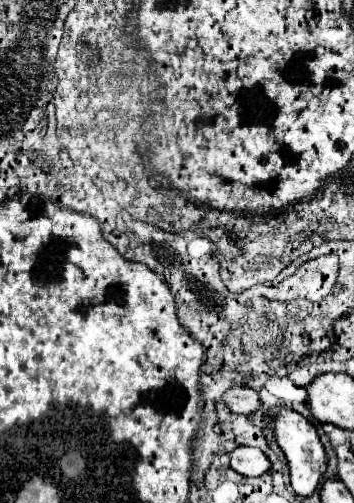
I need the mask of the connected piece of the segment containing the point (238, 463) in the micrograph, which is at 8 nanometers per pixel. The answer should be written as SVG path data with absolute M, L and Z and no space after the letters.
M239 446L229 454L229 466L243 476L263 476L271 470L269 458L251 446Z

